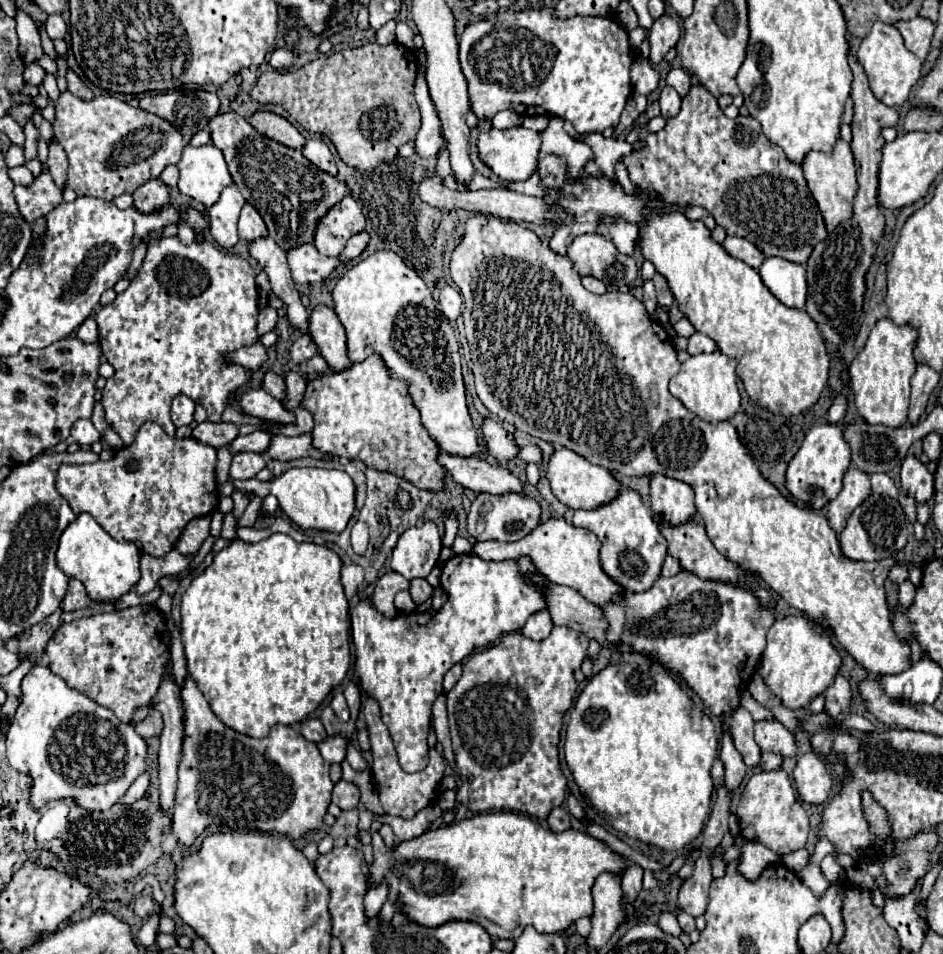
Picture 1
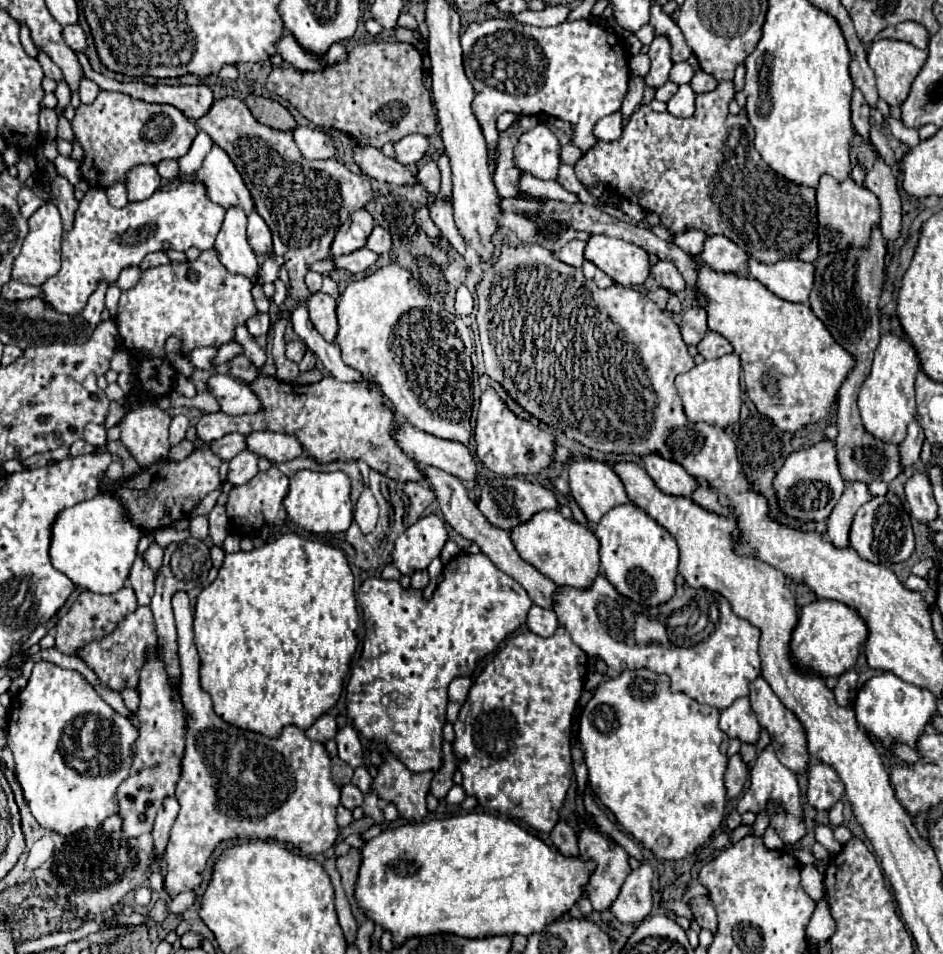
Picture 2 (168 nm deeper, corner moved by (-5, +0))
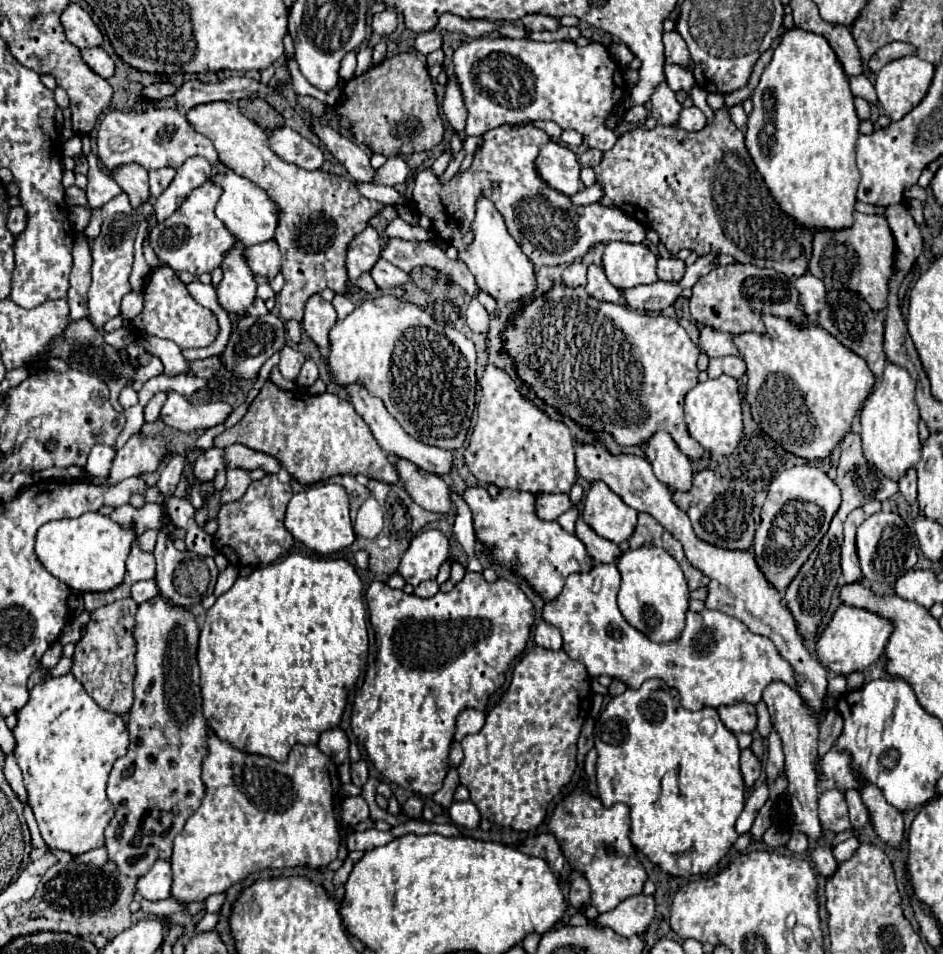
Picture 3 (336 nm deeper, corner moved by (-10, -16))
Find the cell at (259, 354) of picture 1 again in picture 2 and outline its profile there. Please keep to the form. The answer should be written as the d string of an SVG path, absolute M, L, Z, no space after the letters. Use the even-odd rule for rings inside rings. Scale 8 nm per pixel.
M195 348L193 352L189 352L189 356L183 356L189 364L193 364L197 370L213 370L213 356L215 356L217 348Z

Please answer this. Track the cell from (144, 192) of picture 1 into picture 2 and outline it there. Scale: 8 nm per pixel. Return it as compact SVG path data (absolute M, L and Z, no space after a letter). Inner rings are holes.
M139 164L137 168L129 168L125 174L125 188L127 188L127 198L129 202L139 202L147 200L161 184L161 178L155 170L155 166Z

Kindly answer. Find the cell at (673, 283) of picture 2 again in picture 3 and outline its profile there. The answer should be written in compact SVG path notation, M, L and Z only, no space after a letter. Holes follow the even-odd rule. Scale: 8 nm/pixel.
M660 258L658 260L658 278L664 282L680 282L684 276L684 262L682 260L672 260L672 258Z

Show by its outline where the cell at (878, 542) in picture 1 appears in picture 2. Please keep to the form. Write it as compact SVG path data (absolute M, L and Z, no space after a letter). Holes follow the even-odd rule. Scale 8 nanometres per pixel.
M885 494L881 498L873 498L871 502L863 504L855 518L849 532L849 546L863 558L873 564L891 566L895 562L907 560L915 550L915 538L911 528L911 518L899 498L895 494Z

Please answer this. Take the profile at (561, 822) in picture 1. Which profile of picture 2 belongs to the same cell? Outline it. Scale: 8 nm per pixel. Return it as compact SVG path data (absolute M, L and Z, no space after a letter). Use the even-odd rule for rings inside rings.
M557 822L549 836L551 836L553 844L557 846L557 850L563 856L577 856L579 854L579 850L577 850L577 836L575 836L575 830L569 824Z

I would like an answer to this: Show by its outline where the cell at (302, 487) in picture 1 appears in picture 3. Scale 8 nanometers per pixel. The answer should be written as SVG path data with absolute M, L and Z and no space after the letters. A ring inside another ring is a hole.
M338 484L310 486L308 490L294 494L288 504L284 524L296 540L300 540L306 548L318 554L338 552L340 548L350 546L356 538L350 524L350 514L348 514L348 494L344 486L338 486Z

